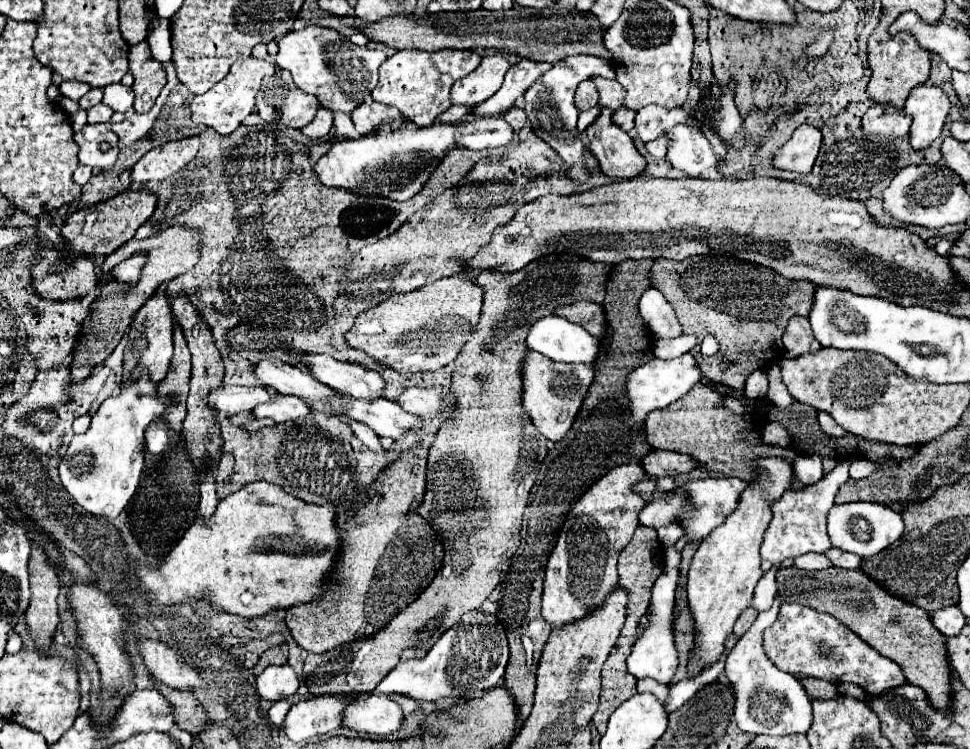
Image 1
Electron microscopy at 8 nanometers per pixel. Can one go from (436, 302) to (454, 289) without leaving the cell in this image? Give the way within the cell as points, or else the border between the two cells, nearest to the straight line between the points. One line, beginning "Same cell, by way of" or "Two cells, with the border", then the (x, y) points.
Same cell, by way of (442, 289)

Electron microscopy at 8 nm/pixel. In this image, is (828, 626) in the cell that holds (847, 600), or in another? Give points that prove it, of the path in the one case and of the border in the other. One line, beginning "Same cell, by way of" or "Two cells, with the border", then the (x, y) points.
Two cells, with the border (796, 604), (812, 607), (821, 613), (827, 613), (827, 615), (836, 617), (843, 625), (846, 625), (853, 633), (856, 633), (866, 642)

